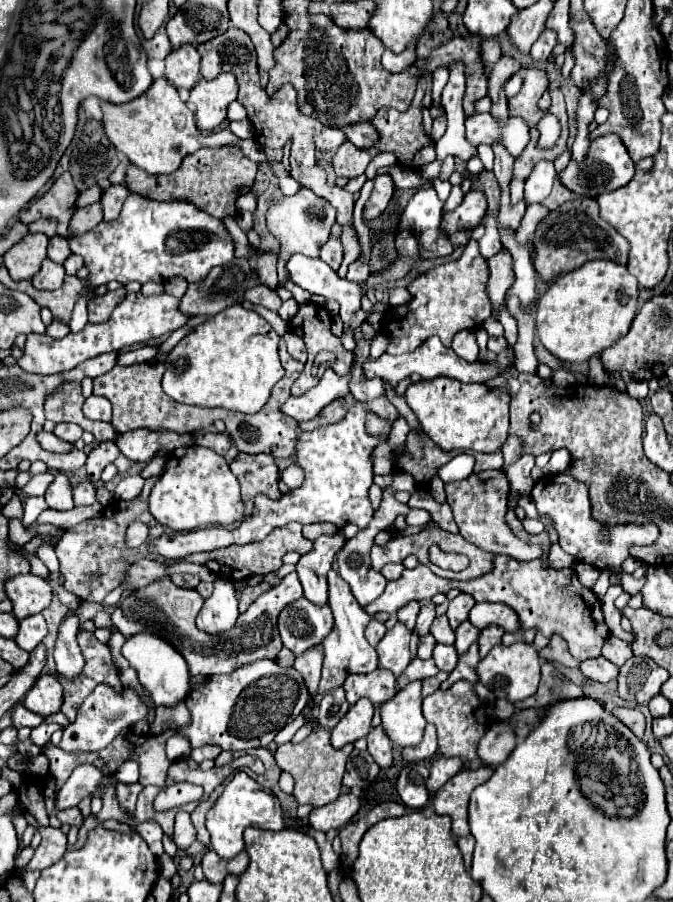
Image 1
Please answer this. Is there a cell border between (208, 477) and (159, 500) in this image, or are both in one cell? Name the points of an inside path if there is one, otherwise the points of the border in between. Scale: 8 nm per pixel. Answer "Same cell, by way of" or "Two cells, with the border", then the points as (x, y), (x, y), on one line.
Same cell, by way of (157, 492)

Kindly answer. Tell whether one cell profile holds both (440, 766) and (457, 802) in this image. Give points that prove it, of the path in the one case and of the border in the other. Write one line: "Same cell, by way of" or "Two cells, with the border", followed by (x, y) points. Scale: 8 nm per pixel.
Two cells, with the border (431, 796), (434, 796), (439, 791), (439, 788), (442, 788), (455, 774), (464, 769), (466, 765)

